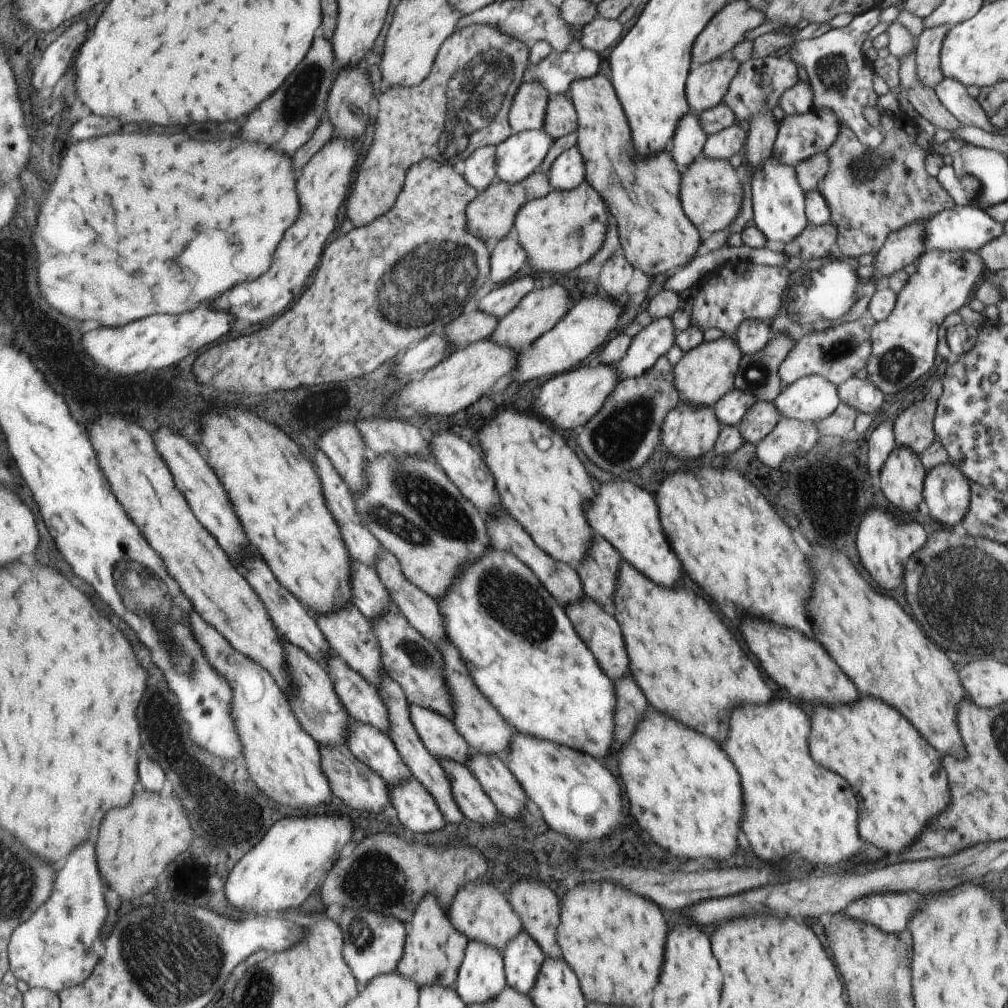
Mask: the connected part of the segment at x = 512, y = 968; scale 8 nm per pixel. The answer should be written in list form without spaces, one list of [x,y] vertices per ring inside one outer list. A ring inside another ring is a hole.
[[[523,928],[504,950],[508,984],[531,997],[533,986],[547,959],[542,946]]]

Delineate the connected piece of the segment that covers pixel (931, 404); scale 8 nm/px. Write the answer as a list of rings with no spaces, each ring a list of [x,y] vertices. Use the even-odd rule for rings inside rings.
[[[917,396],[905,410],[893,420],[892,433],[896,445],[909,447],[914,453],[922,453],[935,440],[932,420],[937,401]]]

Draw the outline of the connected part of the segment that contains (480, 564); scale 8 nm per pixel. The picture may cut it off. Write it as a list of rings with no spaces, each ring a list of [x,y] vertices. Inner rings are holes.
[[[491,546],[484,552],[482,557],[460,566],[460,573],[439,602],[444,616],[448,640],[460,650],[461,656],[467,663],[469,670],[472,671],[472,677],[477,686],[480,687],[481,692],[493,703],[493,706],[497,707],[497,710],[504,715],[504,719],[509,722],[516,732],[561,743],[571,747],[573,750],[577,749],[582,753],[593,755],[593,758],[599,760],[601,760],[601,756],[607,754],[609,744],[614,742],[613,708],[615,708],[615,693],[612,682],[608,675],[603,674],[603,671],[597,668],[591,651],[575,634],[568,616],[565,616],[565,607],[560,602],[557,602],[554,594],[550,593],[550,590],[541,582],[537,573],[530,566],[527,566],[525,562],[517,558],[513,551],[499,550]]]

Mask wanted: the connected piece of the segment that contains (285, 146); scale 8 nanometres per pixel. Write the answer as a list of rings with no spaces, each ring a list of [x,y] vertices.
[[[319,33],[308,56],[292,76],[273,94],[273,98],[269,98],[269,102],[265,102],[265,106],[259,106],[249,116],[249,122],[243,128],[243,138],[251,142],[267,142],[269,146],[275,146],[293,156],[313,138],[317,127],[327,114],[328,98],[338,77],[339,66],[332,39]]]

